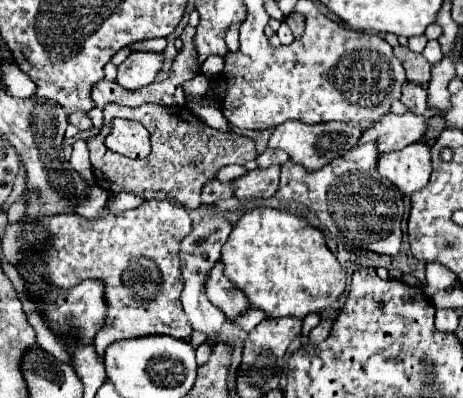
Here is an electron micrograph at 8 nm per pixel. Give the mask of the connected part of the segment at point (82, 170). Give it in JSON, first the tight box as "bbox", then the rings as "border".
{"bbox":[70,139,94,185],"border":[[[78,139],[78,141],[74,143],[74,151],[72,151],[72,157],[70,157],[70,165],[72,165],[90,185],[94,185],[92,167],[90,167],[90,161],[88,161],[88,149],[86,149],[86,141],[84,141],[84,139]]]}

